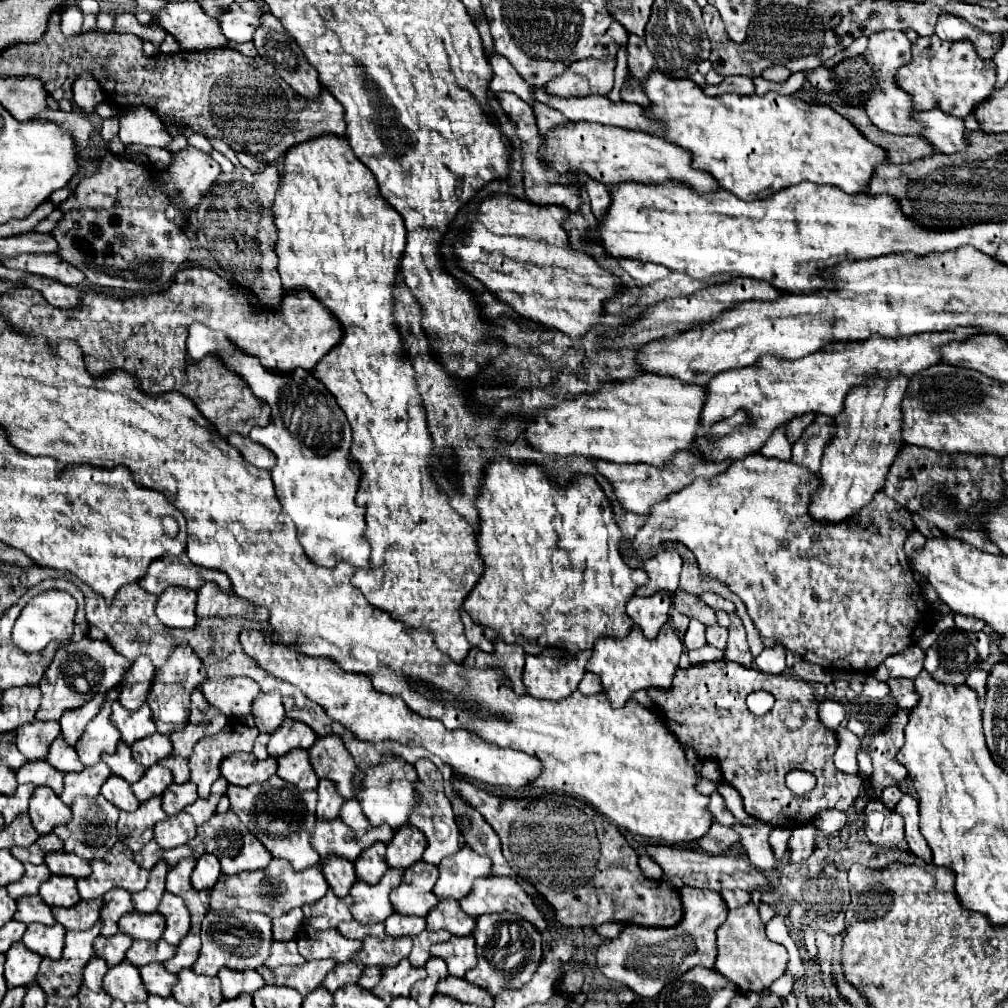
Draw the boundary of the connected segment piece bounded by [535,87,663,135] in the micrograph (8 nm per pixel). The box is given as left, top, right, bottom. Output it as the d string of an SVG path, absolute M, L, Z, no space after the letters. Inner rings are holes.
M535 87L535 99L551 109L561 111L569 121L595 121L595 123L603 123L603 125L615 125L615 127L623 127L623 129L637 129L637 131L661 135L663 123L653 123L653 119L649 119L649 115L645 115L645 109L641 105L633 105L633 103L625 103L625 101L613 103L613 101L609 101L609 97L601 97L601 95L561 99L559 95L549 95L545 91L545 87Z

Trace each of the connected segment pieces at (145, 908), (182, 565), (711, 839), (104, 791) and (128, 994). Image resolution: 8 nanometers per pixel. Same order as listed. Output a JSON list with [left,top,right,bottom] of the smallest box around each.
[[131,863,167,913],[141,553,231,595],[699,821,739,853],[101,775,139,811],[103,961,147,1003]]

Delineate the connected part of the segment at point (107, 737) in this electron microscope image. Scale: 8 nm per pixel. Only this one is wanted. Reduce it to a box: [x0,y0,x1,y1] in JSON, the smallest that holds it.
[75,685,119,765]

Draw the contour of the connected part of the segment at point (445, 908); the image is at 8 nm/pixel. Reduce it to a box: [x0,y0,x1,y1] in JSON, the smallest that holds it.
[425,899,475,937]

